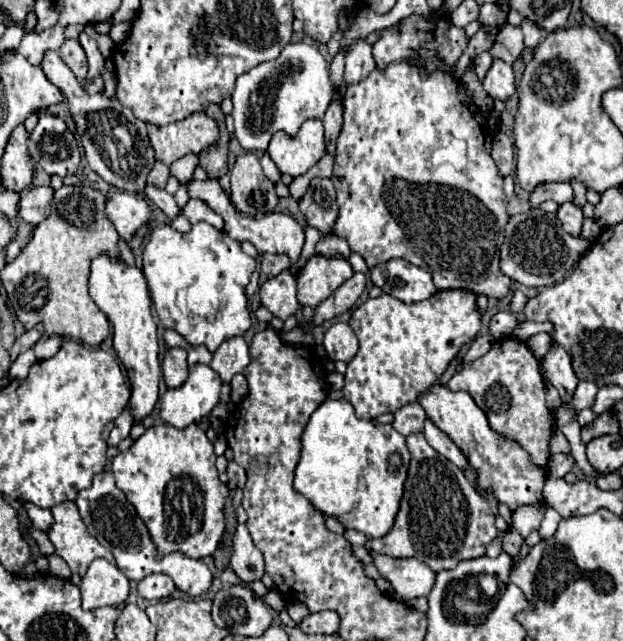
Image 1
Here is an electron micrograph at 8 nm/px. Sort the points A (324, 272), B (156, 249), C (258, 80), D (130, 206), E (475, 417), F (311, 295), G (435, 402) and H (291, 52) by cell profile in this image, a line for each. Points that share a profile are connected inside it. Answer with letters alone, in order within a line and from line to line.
A F
B
C H
D
E G

